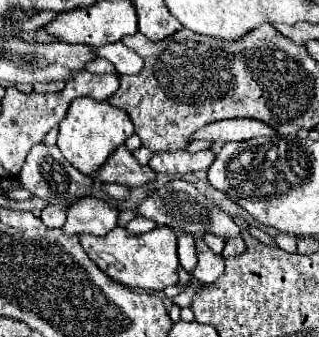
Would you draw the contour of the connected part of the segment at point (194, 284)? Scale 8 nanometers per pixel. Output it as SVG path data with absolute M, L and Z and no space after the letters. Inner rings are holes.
M192 278L191 284L179 295L172 297L172 303L178 307L184 308L191 305L193 296L202 288L203 283Z

